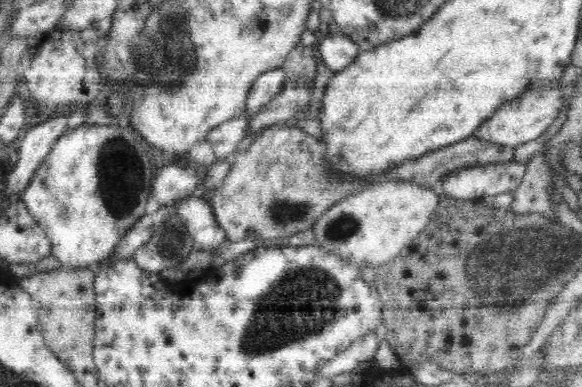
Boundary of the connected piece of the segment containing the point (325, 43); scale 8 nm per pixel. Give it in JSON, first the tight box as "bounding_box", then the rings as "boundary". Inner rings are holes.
{"bounding_box":[317,34,360,73],"boundary":[[[325,34],[317,42],[317,50],[321,54],[321,60],[334,73],[347,68],[359,54],[360,46],[345,35]]]}

